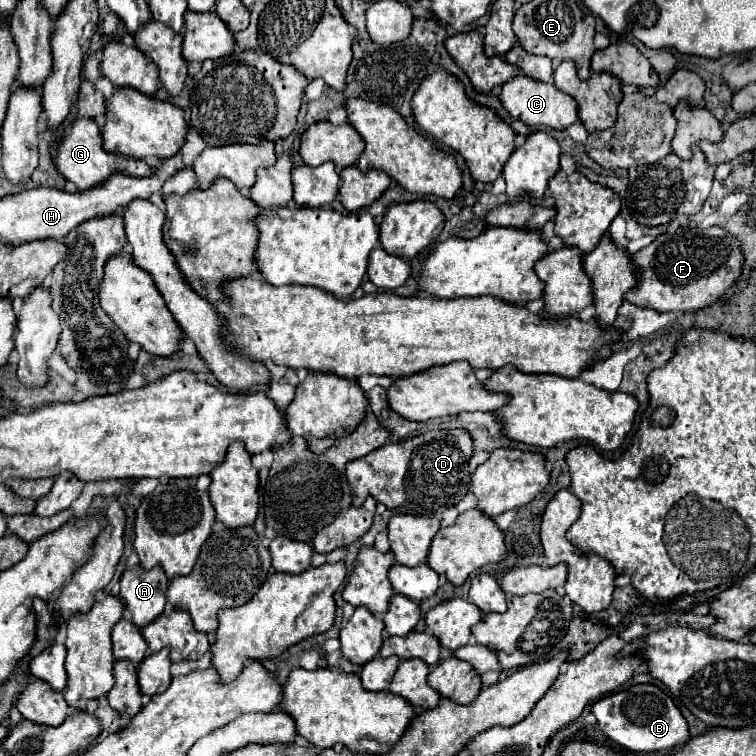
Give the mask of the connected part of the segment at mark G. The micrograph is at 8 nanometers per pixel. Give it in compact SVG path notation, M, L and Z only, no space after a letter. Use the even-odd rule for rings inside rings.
M79 117L73 121L71 131L59 139L51 155L57 171L67 181L73 181L77 189L89 189L89 185L97 185L97 181L105 181L105 177L109 177L109 173L117 169L117 155L107 153L101 147L101 127L97 127L91 119L85 119L85 117Z

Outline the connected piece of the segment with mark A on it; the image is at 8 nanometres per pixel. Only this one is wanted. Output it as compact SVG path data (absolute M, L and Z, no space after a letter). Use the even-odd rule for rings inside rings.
M139 565L123 571L121 575L121 601L131 613L131 619L137 627L151 623L165 609L165 591L167 575L155 565L153 569L143 569Z

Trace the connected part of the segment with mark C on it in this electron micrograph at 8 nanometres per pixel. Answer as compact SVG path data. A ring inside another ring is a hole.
M517 75L517 77L509 79L507 83L503 83L501 93L499 93L499 101L509 111L509 115L513 119L519 119L519 121L523 121L525 125L531 125L531 127L547 125L547 127L555 129L555 123L557 123L557 129L565 129L579 119L577 117L577 105L569 95L561 93L551 83L537 83L529 77L525 77L525 75ZM555 117L557 117L557 121L555 121Z

